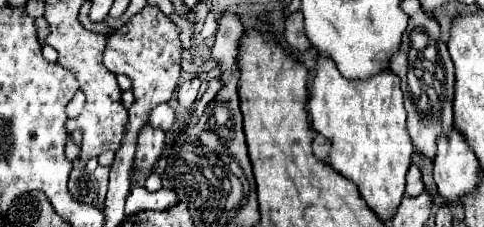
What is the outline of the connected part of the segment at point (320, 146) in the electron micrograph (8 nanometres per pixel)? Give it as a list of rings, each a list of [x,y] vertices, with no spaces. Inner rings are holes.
[[[316,135],[316,139],[314,139],[314,157],[320,159],[320,161],[328,161],[330,149],[332,149],[332,143],[326,137]]]

